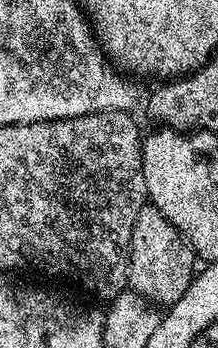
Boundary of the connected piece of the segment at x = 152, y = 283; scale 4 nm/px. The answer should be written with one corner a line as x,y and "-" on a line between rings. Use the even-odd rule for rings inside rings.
151,206
143,207
134,222
128,256
132,267
130,282
133,291
153,305
161,304
161,309
164,310
182,298
198,268
198,257
191,244
158,209

